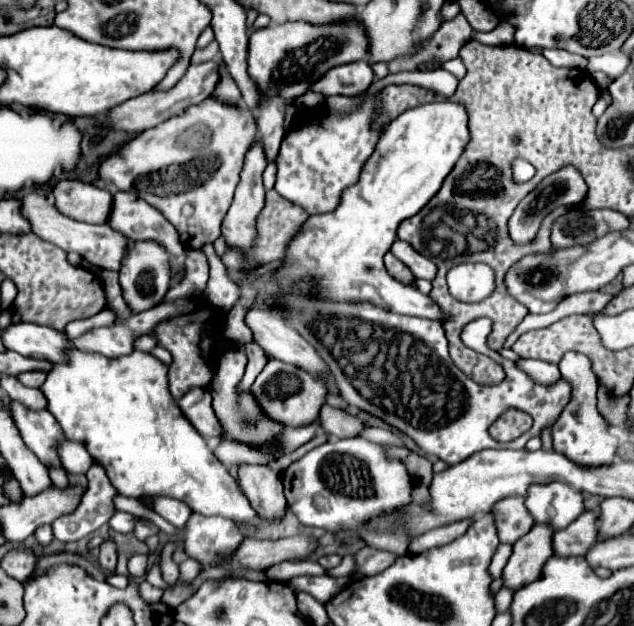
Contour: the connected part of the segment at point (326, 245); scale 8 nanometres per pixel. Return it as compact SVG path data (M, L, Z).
M454 102L424 104L418 108L406 110L402 116L392 120L388 128L384 130L384 134L378 138L378 144L372 156L364 162L358 182L348 186L342 192L340 204L336 206L336 210L310 216L302 224L298 236L290 240L282 266L276 270L276 282L282 286L282 290L292 288L300 280L308 280L310 296L318 300L348 302L348 304L370 302L388 312L442 320L442 312L438 310L438 306L428 296L420 294L414 286L404 286L398 280L394 280L388 274L382 258L396 240L398 224L418 214L428 204L428 200L440 190L446 174L454 168L456 158L462 154L464 146L468 144L468 138L470 138L468 136L468 114L464 106L454 104Z

